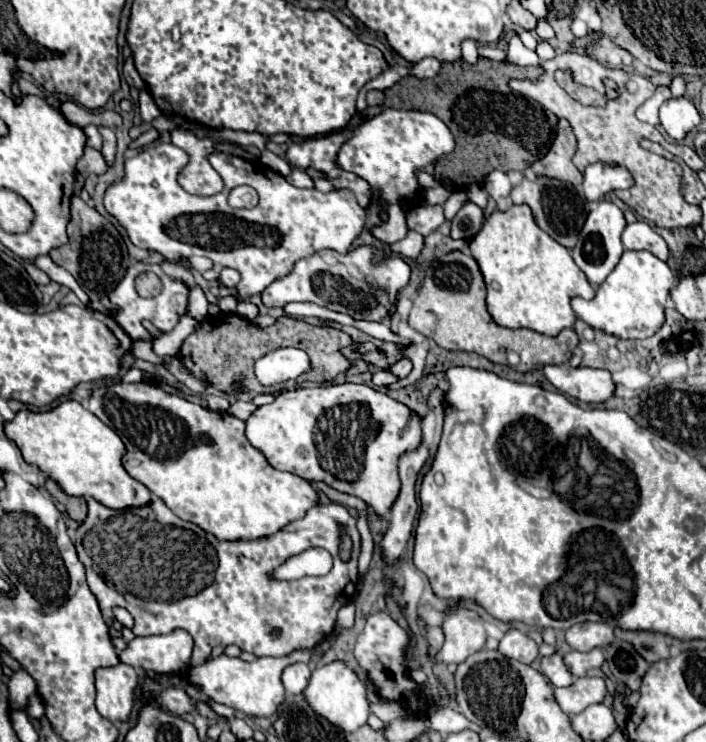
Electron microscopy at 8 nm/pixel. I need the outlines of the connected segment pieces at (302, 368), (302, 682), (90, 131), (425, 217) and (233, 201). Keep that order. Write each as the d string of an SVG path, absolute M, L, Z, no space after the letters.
M282 350L270 352L264 360L256 360L256 378L262 386L276 386L286 380L294 380L310 370L310 358L306 352Z
M292 664L282 674L284 688L290 694L300 694L308 686L308 680L310 680L310 668L308 668L308 664Z
M88 126L88 128L84 128L84 134L86 134L86 146L100 151L102 147L102 137L98 131L98 127Z
M412 206L412 210L406 214L408 230L416 230L422 236L434 232L440 224L444 224L444 220L442 206Z
M240 186L240 188L234 188L230 192L228 204L232 208L254 208L258 204L258 194L250 186Z

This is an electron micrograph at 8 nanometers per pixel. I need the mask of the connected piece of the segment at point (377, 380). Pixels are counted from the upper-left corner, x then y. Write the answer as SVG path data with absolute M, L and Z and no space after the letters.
M378 370L374 376L372 376L372 382L378 386L378 388L384 388L384 386L390 386L392 382L396 382L398 376L394 376L390 370Z

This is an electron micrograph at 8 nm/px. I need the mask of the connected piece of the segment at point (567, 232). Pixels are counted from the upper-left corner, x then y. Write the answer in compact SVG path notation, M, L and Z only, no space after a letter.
M524 178L522 184L512 188L510 196L512 196L514 204L530 206L536 224L546 234L550 234L558 244L566 246L568 250L572 250L572 246L576 246L576 238L586 220L586 210L584 210L584 202L580 198L576 198L572 184L566 184L566 182L560 182L554 178L534 178L534 180Z

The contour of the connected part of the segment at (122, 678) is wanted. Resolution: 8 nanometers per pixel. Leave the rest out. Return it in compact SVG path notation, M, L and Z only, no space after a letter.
M128 664L96 670L96 708L110 722L126 722L134 708L138 674Z

